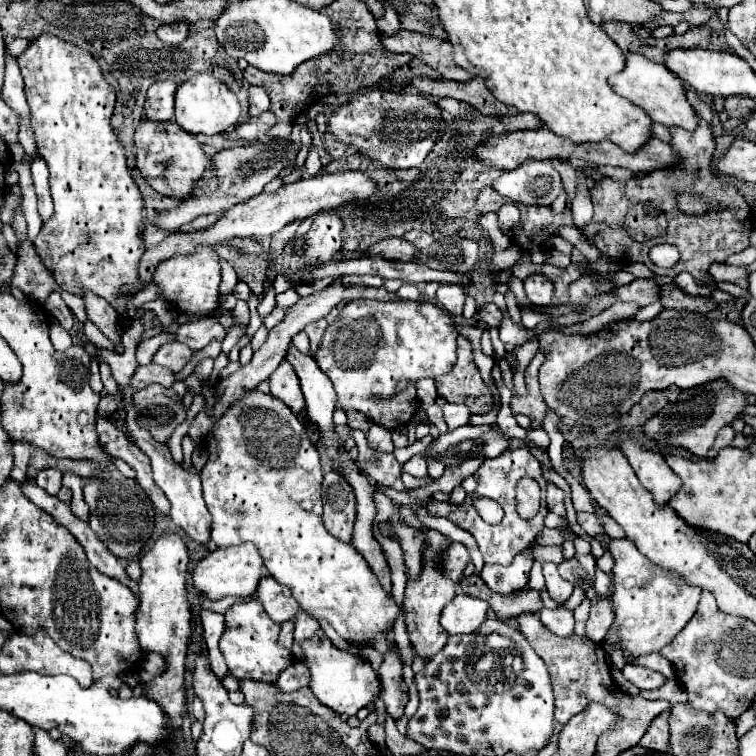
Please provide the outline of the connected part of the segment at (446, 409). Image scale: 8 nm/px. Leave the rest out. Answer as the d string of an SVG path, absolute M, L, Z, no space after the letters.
M445 403L443 405L443 417L445 417L445 423L449 427L449 431L461 427L461 425L467 425L469 423L469 409L465 405L451 405L451 403Z

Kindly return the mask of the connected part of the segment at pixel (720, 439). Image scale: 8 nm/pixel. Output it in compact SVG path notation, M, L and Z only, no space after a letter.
M729 425L729 427L723 427L723 429L719 431L713 447L711 447L709 453L707 453L707 459L713 459L713 457L715 457L721 449L725 449L725 447L731 447L733 439L735 439L735 429L733 429L731 425Z

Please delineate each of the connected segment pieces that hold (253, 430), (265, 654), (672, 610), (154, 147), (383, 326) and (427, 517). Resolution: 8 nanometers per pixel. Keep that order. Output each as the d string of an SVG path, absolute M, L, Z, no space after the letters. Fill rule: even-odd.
M257 389L247 391L211 427L205 435L205 447L209 449L209 459L201 469L201 481L203 497L213 517L211 539L215 545L229 547L245 541L255 543L271 577L291 589L295 601L305 613L311 613L317 621L325 619L345 641L357 647L373 647L369 639L377 635L387 637L393 631L397 617L405 617L407 611L395 603L391 593L381 589L367 561L351 543L339 541L327 533L321 519L323 469L319 463L319 453L309 441L301 419L273 395L265 395Z
M249 597L247 601L237 601L225 613L225 633L219 641L219 649L227 661L229 673L237 679L249 677L265 683L275 683L279 673L293 663L293 655L277 645L279 623L271 621L257 597Z
M627 537L611 539L607 549L615 559L613 603L615 623L619 625L619 637L623 647L635 657L659 651L663 645L671 643L673 637L693 617L701 589L687 585L687 581L683 581L679 573L671 573L669 569L651 563Z
M141 119L135 129L135 157L137 169L145 177L145 181L161 195L173 199L187 199L193 191L197 191L203 173L211 169L211 159L203 151L203 145L193 133L179 129L175 121L153 123Z
M349 301L321 337L315 359L321 371L325 371L333 381L339 409L361 411L367 419L385 429L397 429L397 425L407 425L417 411L415 383L423 377L435 379L445 375L455 365L455 349L457 331L453 329L453 319L433 301ZM401 379L407 379L407 387L397 391Z
M421 501L415 503L415 513L417 513L417 519L419 519L425 527L438 530L452 541L463 543L469 549L471 560L474 562L473 564L475 566L475 574L479 575L479 573L481 573L481 569L483 569L485 563L477 542L470 533L459 528L444 517L437 517L431 515L431 513L427 513L427 509L425 509L425 505L423 505Z

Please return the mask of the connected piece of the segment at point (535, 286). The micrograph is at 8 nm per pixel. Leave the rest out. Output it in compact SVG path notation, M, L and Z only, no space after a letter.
M529 275L525 279L525 295L535 305L547 305L553 297L553 283L545 275Z

